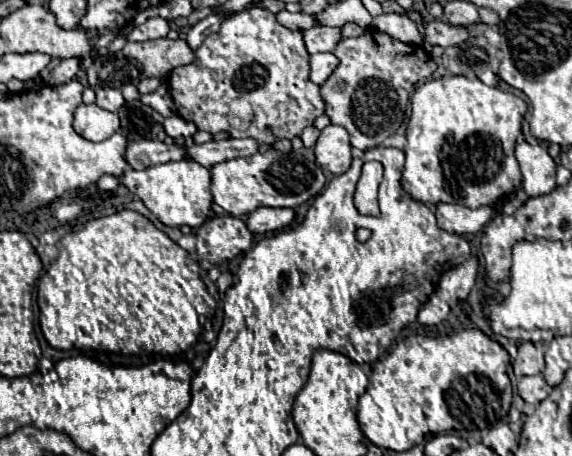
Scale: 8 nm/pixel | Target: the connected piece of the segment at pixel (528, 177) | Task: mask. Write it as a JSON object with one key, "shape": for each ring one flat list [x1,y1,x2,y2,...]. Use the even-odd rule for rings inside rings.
{"shape":[[522,142,516,146,516,160,522,170,522,182,528,196,542,196,556,188,556,164,546,148]]}

